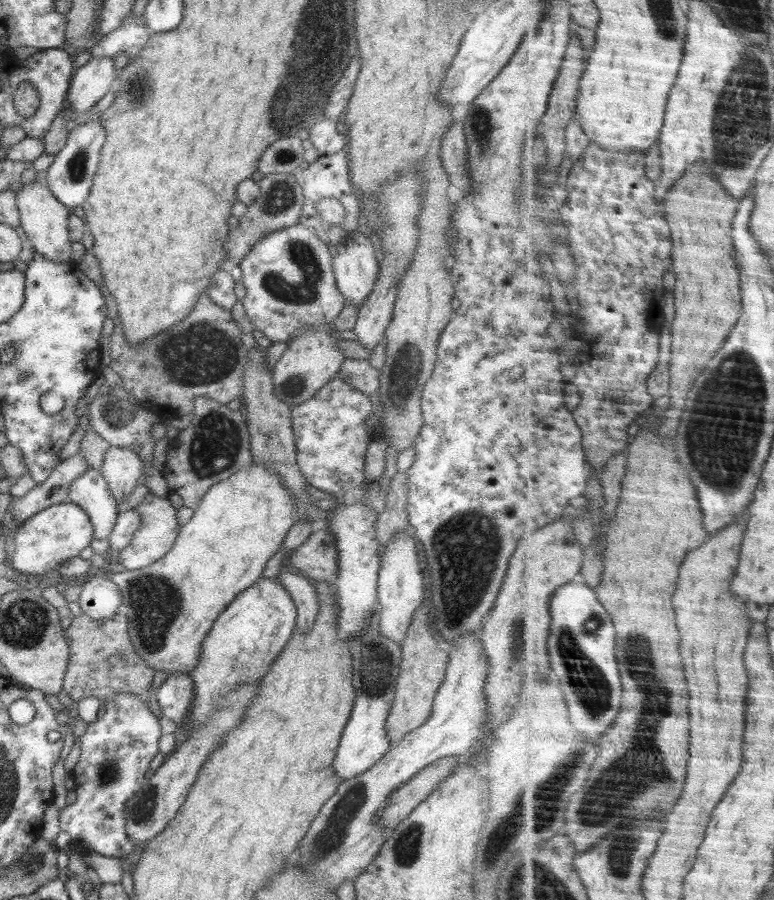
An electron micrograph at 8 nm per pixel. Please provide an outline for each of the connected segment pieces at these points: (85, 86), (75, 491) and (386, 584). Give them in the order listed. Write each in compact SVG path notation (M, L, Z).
M95 51L92 55L85 66L78 67L68 85L70 92L67 99L72 104L72 110L81 114L90 111L100 98L110 94L117 76L112 57L98 57Z
M86 470L69 488L69 499L87 512L93 524L93 539L90 546L100 554L106 564L112 560L109 536L118 518L118 504L111 495L108 483L98 470Z
M408 528L394 533L391 541L385 546L380 559L377 595L381 604L377 611L380 632L400 647L409 632L411 620L424 599L424 580L416 559L416 544Z

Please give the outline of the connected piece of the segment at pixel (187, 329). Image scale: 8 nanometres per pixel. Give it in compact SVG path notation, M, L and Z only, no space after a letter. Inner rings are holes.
M206 293L198 296L192 312L189 312L184 320L150 337L149 340L144 340L138 348L132 348L128 344L120 318L115 318L114 323L109 367L120 376L122 388L138 400L139 406L156 414L160 420L172 420L176 416L190 414L194 410L194 400L202 396L224 406L243 396L244 372L248 372L246 366L250 362L250 348L242 343L241 329L230 311L218 306Z

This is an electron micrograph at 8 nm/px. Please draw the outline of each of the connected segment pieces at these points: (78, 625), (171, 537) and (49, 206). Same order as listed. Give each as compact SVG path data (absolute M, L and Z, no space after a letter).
M82 613L64 630L70 656L63 689L72 700L82 697L114 698L121 692L146 700L155 672L138 656L128 634L128 625L128 618L120 613L104 620L92 620Z
M150 492L135 510L139 512L139 518L141 518L139 527L135 530L127 547L123 548L118 556L118 561L128 570L140 570L160 560L172 548L181 529L176 518L177 510L172 507L169 499Z
M40 179L26 181L16 192L16 206L19 210L20 226L28 236L30 244L38 254L51 261L73 266L70 259L72 242L68 230L68 208L65 207Z

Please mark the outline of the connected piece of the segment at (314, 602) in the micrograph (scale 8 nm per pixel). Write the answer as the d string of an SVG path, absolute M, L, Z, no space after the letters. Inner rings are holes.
M278 573L277 581L288 591L297 609L295 630L309 629L320 610L315 585L302 576L291 573Z

